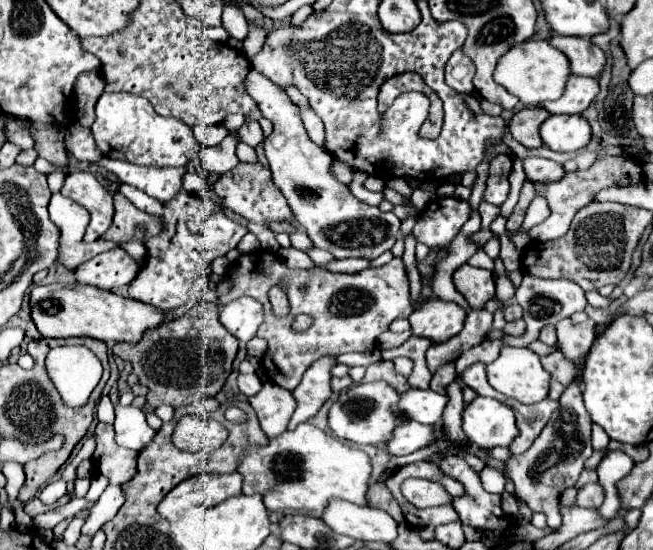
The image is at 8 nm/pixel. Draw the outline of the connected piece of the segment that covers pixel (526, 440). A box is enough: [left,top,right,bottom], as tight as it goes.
[485,386,557,454]

